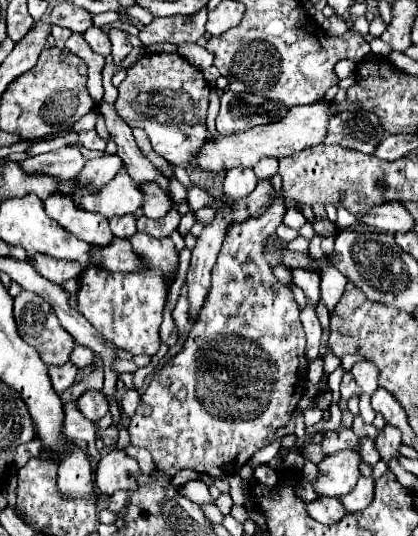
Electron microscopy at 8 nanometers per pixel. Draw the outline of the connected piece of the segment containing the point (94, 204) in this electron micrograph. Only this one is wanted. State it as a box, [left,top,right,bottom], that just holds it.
[78,169,144,219]

